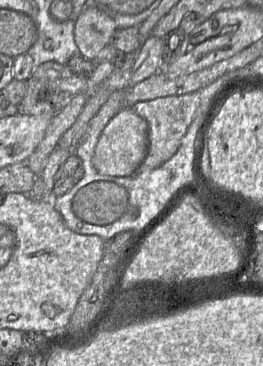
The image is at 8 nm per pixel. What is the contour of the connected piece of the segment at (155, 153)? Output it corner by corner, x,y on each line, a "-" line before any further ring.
198,90
183,95
172,95
153,100
139,101
131,107
148,124
147,155
134,174
149,172
161,166
177,152
199,105
200,91

